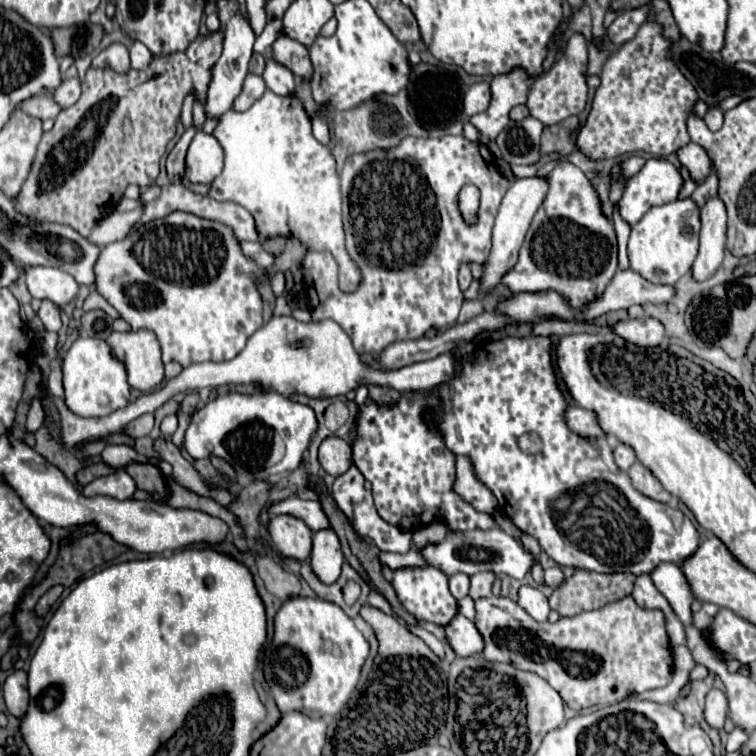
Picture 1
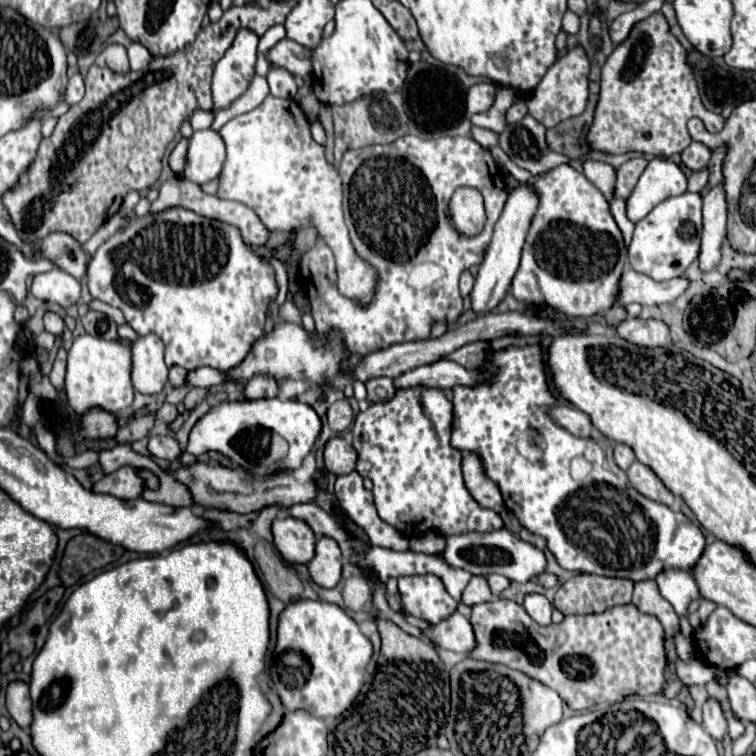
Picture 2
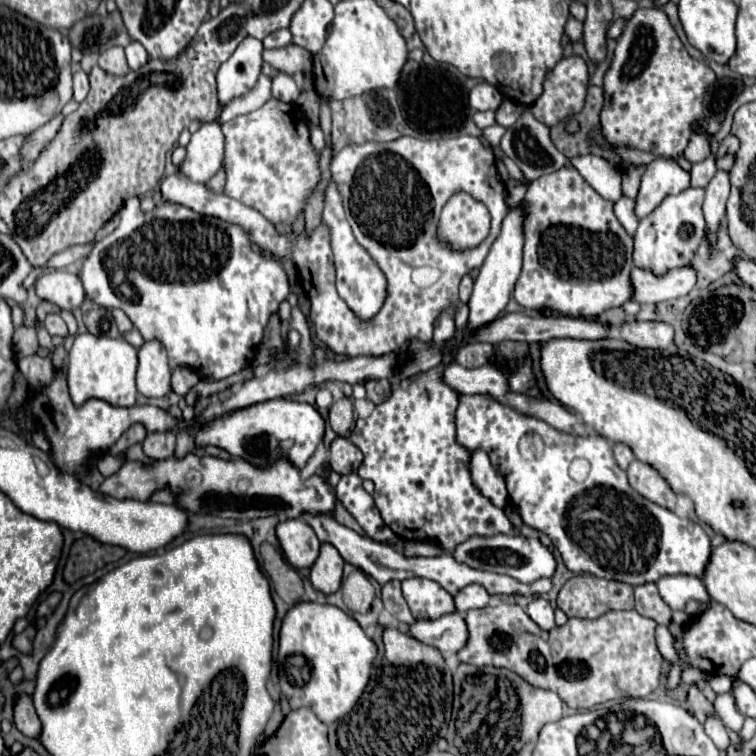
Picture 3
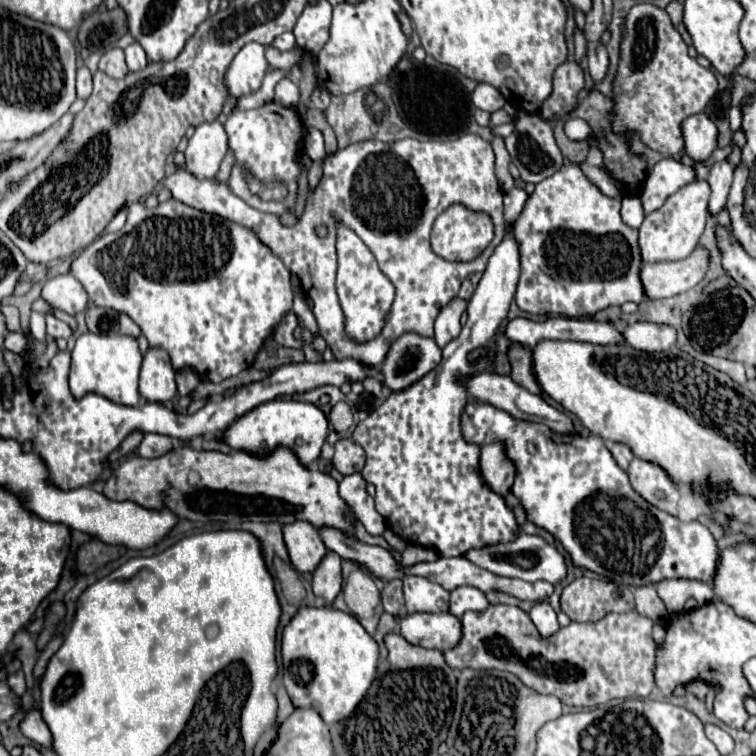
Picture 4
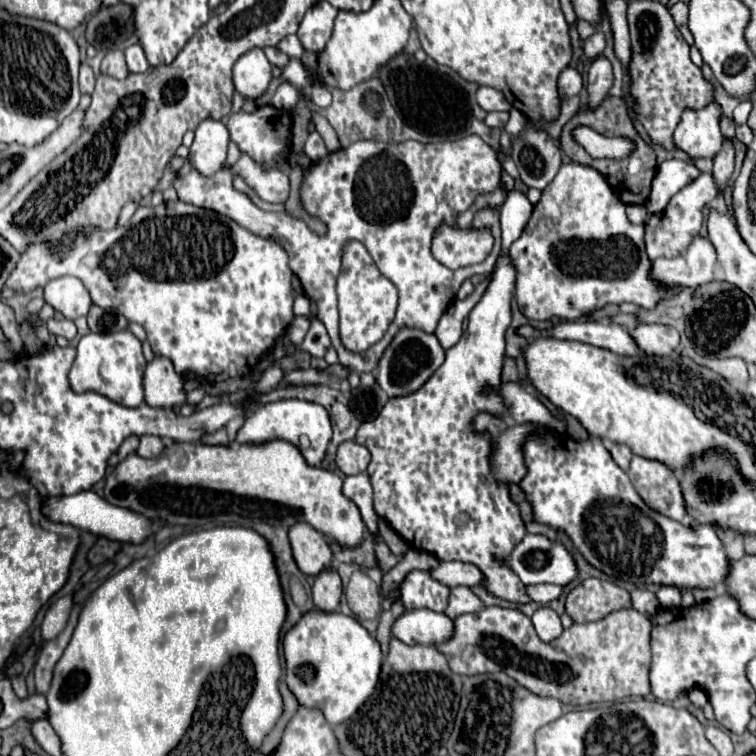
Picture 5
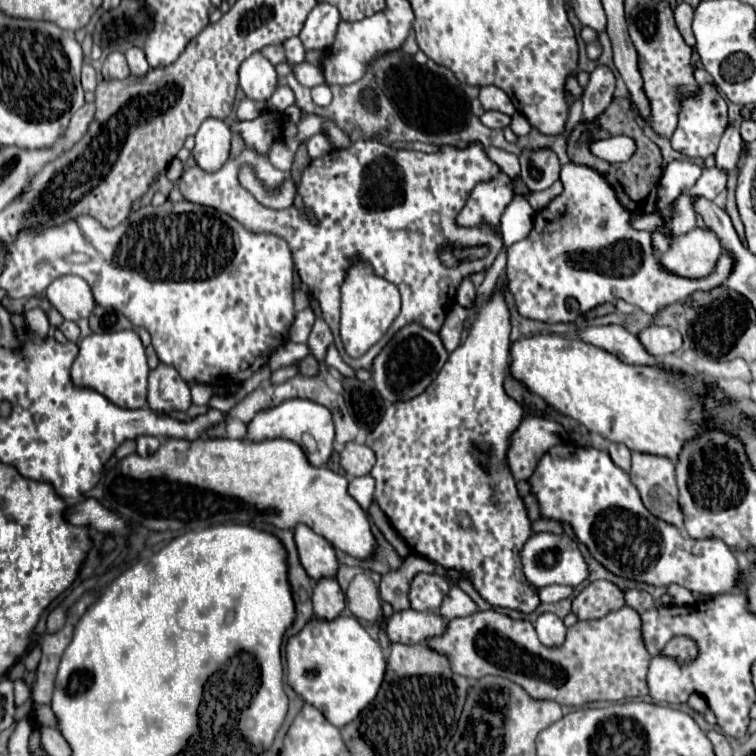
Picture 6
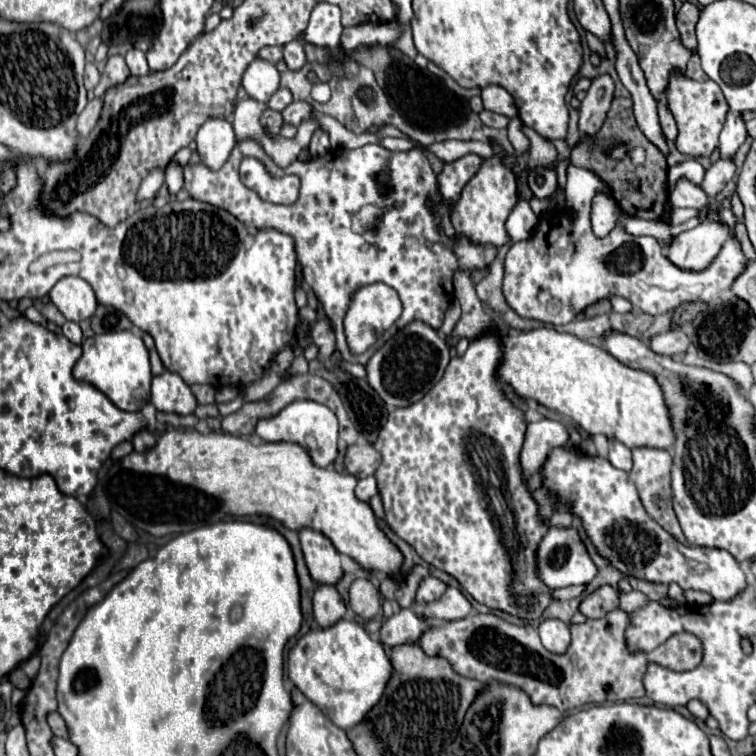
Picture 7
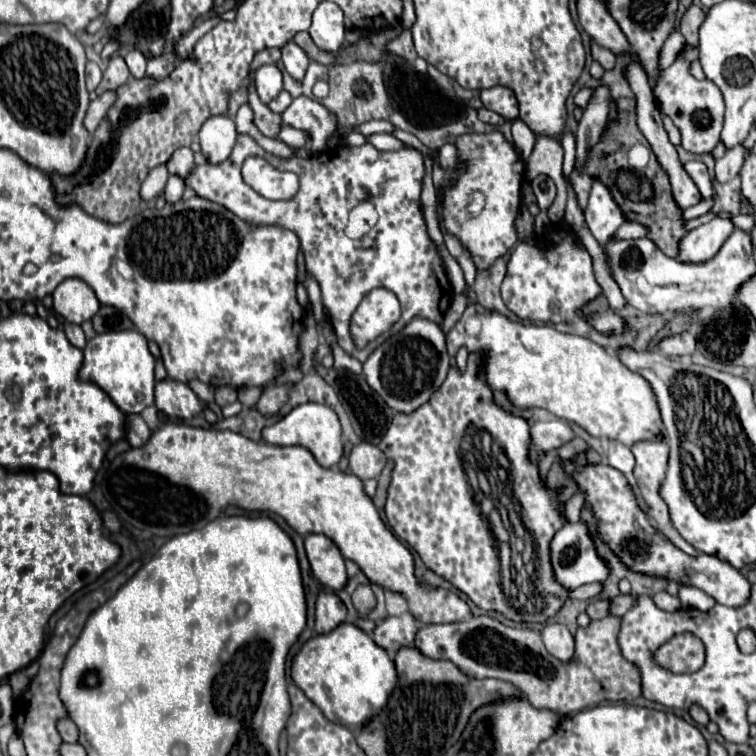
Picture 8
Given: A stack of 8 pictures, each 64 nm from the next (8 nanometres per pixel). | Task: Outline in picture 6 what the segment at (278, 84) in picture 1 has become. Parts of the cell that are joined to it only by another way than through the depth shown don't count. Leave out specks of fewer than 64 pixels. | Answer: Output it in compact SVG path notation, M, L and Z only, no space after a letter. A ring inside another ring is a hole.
M278 86L276 92L268 100L268 110L284 112L292 104L294 104L294 92L288 86Z

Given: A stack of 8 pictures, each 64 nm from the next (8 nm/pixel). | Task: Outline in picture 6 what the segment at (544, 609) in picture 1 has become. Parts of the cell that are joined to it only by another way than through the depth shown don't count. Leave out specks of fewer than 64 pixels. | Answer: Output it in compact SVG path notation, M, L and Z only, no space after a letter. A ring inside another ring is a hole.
M550 612L538 616L536 632L538 632L540 642L544 646L548 646L548 648L560 646L566 640L566 626L564 626L564 622L556 614L550 614Z

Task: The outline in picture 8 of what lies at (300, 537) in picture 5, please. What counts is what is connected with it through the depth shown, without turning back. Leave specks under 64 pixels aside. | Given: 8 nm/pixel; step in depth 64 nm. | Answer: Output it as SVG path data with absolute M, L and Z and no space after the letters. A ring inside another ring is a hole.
M308 534L304 538L306 554L312 566L314 578L332 590L342 590L348 582L346 564L332 540L328 540L322 534Z

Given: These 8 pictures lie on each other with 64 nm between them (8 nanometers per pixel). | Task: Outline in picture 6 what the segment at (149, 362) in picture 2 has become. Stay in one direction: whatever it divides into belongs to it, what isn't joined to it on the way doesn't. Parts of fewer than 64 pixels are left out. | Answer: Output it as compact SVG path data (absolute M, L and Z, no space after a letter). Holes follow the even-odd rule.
M166 364L150 370L148 376L148 404L156 412L186 412L192 406L190 386L180 378L180 374Z

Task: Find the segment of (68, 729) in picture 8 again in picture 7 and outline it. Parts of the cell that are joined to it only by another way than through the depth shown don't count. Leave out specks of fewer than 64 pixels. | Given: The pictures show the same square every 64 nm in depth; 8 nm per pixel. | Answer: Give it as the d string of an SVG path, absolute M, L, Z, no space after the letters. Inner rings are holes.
M54 712L52 716L48 716L48 724L50 724L50 728L52 728L54 736L58 736L58 738L64 738L64 740L68 740L68 738L70 738L68 726L66 726L64 718L62 718L58 712Z

